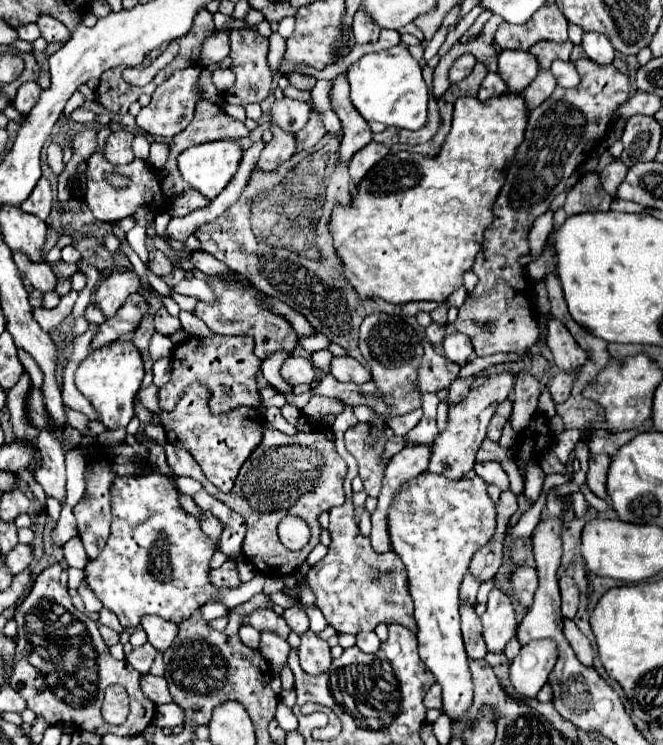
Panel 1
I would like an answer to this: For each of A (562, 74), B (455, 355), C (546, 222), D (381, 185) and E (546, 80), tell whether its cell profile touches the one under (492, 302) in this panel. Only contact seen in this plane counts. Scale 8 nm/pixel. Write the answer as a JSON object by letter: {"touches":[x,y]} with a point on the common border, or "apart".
{"A":{"touches":[577,84]},"B":{"touches":[468,338]},"C":{"touches":[529,228]},"D":{"touches":[500,189]},"E":{"touches":[543,101]}}

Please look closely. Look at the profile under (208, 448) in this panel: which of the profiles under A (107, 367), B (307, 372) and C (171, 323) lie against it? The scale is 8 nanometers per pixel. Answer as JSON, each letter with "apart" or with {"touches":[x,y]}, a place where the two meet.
{"A":{"touches":[136,395]},"B":"apart","C":"apart"}

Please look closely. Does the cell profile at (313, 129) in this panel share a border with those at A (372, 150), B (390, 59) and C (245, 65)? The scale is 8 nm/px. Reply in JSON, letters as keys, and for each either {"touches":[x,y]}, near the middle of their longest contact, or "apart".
{"A":"apart","B":"apart","C":"apart"}

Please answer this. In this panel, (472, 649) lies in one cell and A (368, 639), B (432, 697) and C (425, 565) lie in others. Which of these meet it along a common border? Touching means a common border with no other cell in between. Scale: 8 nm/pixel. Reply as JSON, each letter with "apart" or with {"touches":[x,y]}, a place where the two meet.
{"A":"apart","B":"apart","C":{"touches":[461,632]}}

